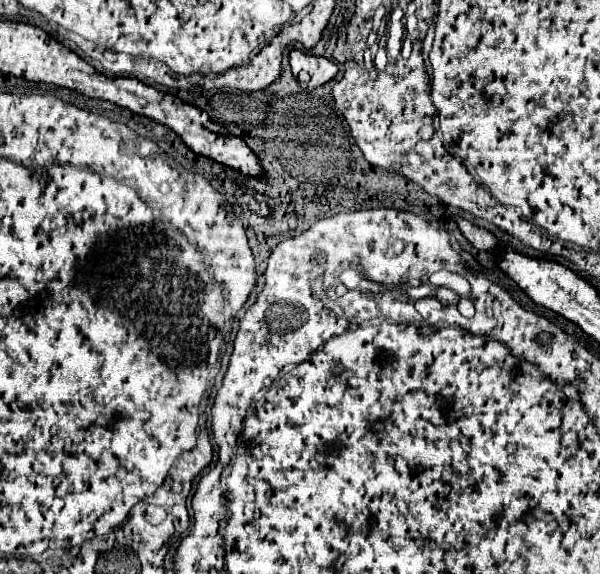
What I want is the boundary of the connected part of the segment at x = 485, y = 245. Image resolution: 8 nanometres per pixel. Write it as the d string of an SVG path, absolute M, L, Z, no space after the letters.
M460 217L456 219L456 223L458 223L460 231L464 233L464 237L466 237L476 249L486 251L486 253L494 253L494 249L498 247L498 239L496 239L492 233L488 233L486 229L480 229L480 227L476 227L476 225L472 225L470 221L460 219Z

